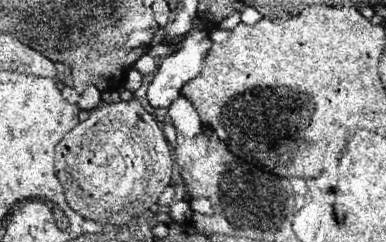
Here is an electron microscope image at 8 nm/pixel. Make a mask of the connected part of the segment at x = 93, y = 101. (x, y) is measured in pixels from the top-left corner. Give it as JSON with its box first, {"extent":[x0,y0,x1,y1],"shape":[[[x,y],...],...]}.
{"extent":[78,86,102,112],"shape":[[[88,86],[88,88],[82,92],[78,106],[80,106],[82,110],[88,110],[88,112],[90,112],[90,110],[94,110],[94,108],[96,108],[100,102],[102,102],[102,96],[100,96],[98,88]]]}

